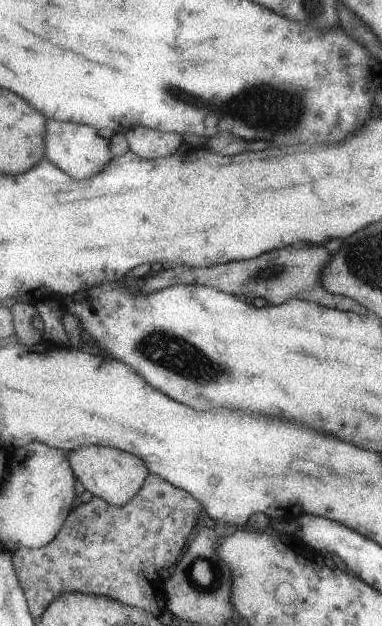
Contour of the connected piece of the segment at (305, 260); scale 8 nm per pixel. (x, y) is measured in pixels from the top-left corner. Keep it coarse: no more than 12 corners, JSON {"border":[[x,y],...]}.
{"border":[[284,247],[208,267],[176,265],[137,282],[140,293],[203,285],[268,304],[301,299],[364,313],[328,293],[324,247]]}

